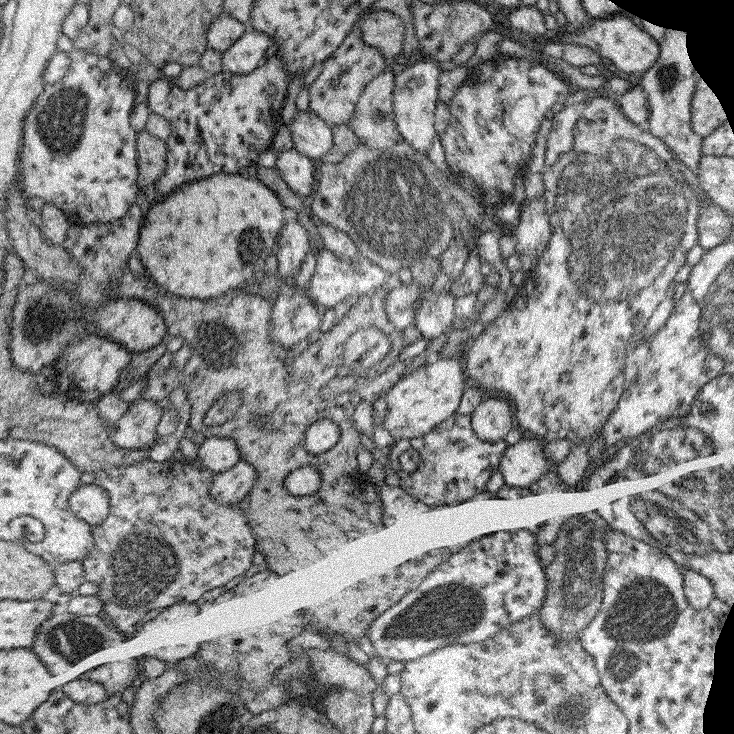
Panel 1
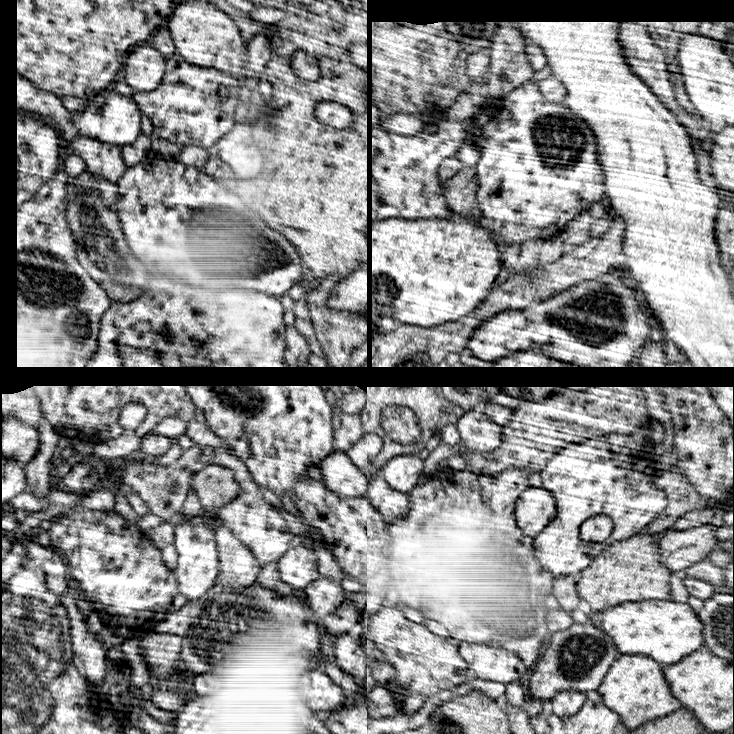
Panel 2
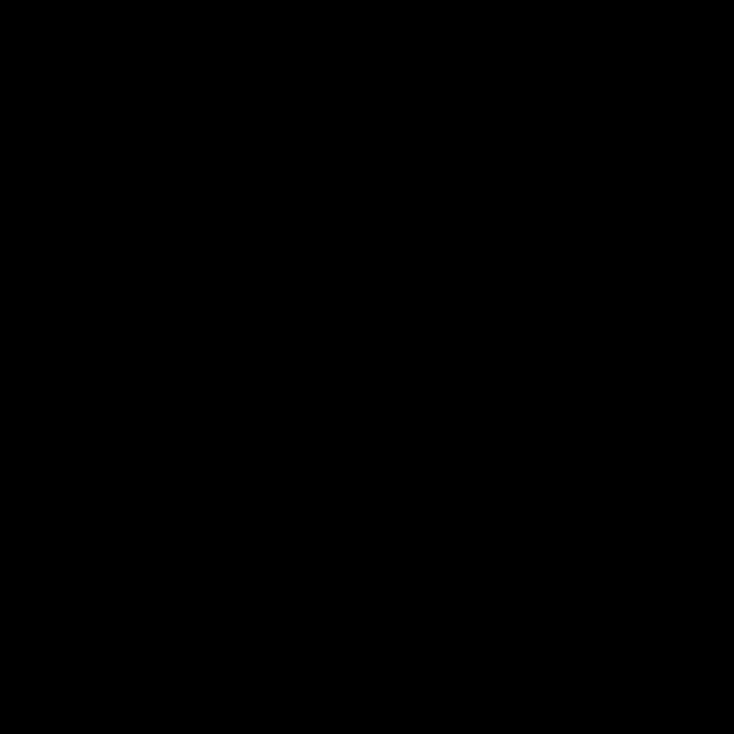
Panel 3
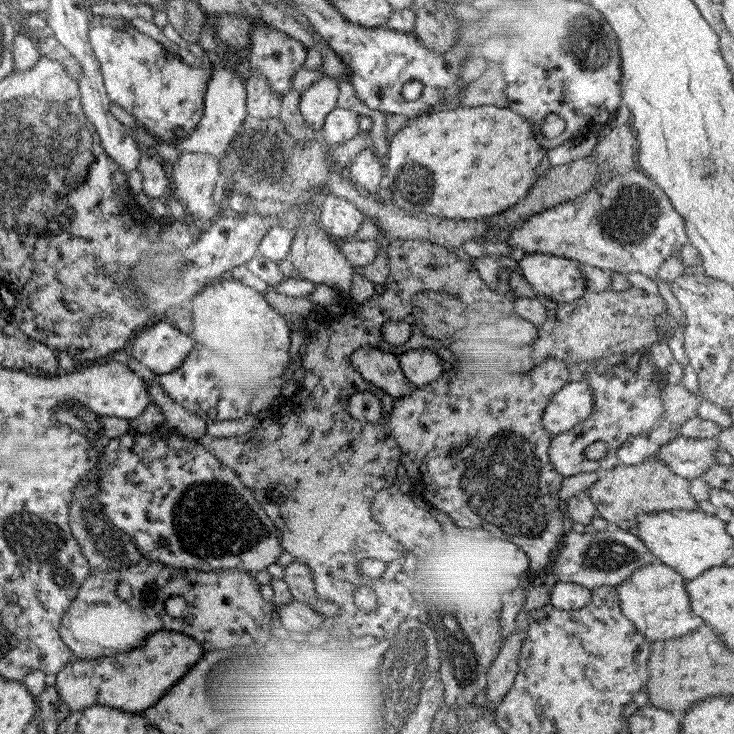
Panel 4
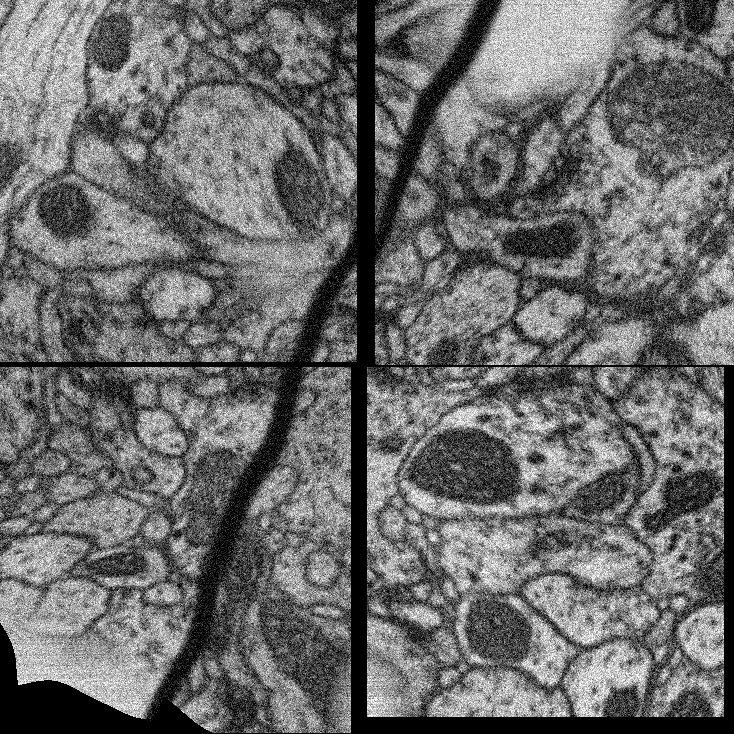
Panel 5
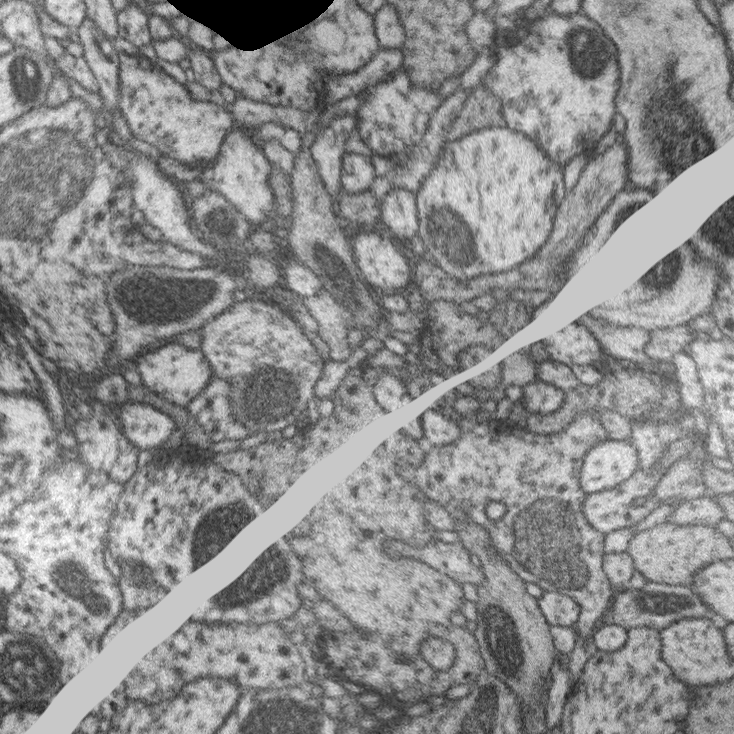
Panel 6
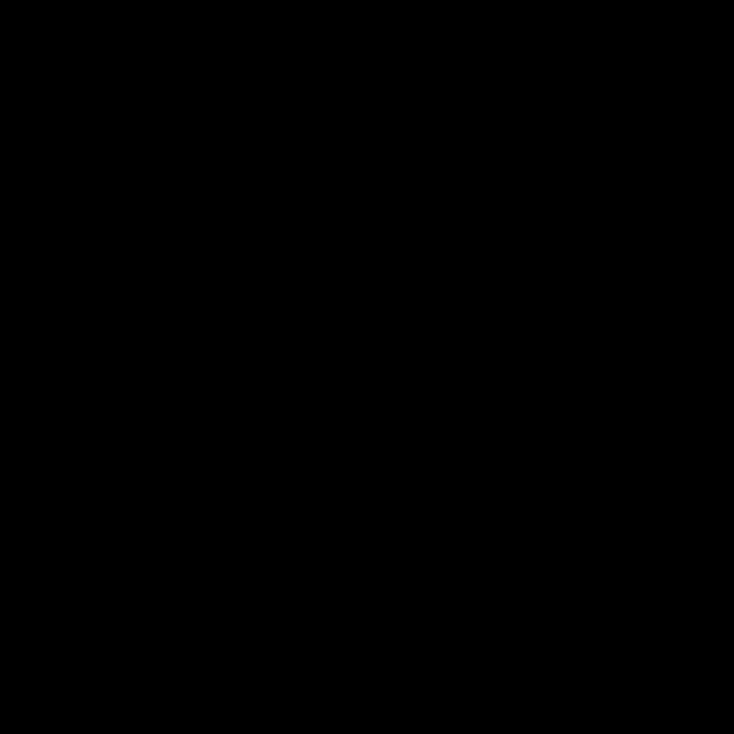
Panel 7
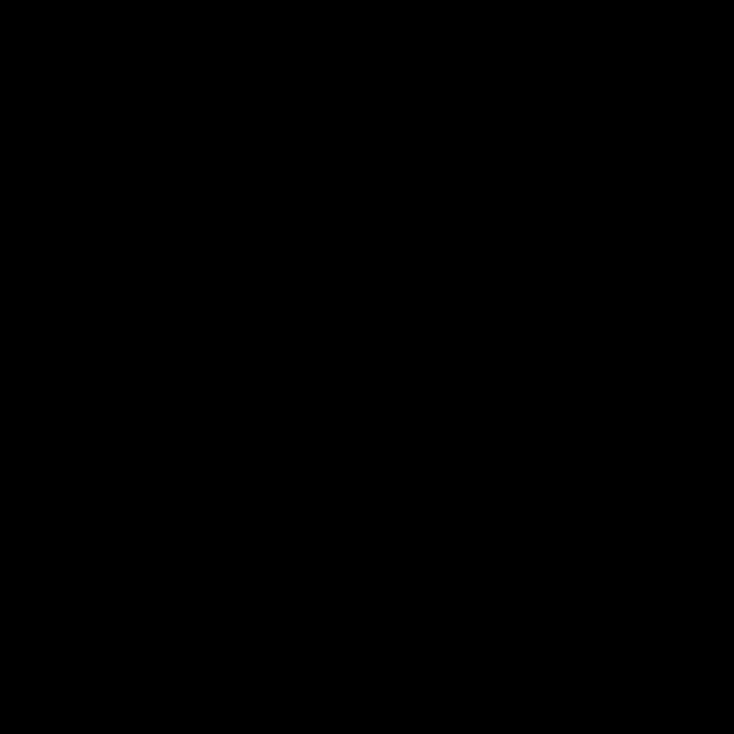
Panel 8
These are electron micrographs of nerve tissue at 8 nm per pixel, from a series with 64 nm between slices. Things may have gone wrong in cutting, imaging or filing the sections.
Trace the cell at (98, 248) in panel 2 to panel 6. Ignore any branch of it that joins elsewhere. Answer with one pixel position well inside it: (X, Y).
(137, 588)

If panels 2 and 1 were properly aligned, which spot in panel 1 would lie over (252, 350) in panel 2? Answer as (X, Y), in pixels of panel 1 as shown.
(443, 707)

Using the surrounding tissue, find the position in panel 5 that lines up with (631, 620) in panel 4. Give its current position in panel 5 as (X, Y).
(98, 618)

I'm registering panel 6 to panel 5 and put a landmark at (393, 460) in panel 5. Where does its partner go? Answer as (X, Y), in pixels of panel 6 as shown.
(307, 551)

